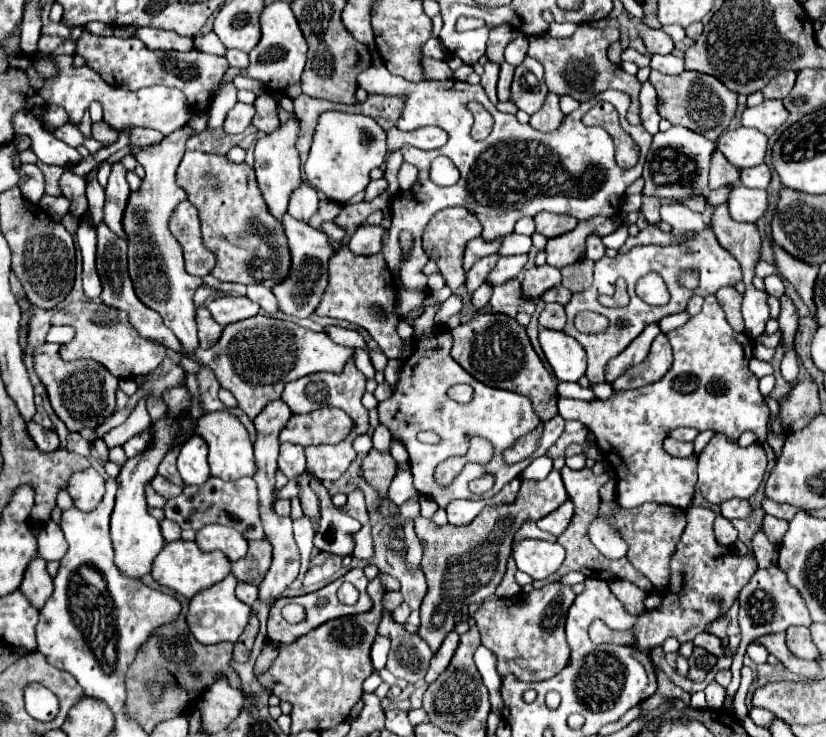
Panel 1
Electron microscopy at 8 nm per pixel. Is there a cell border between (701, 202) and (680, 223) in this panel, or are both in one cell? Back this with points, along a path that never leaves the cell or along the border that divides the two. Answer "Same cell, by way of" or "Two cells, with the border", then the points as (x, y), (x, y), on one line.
Two cells, with the border (672, 201), (677, 204), (682, 204), (685, 207), (688, 207), (689, 209), (691, 209), (691, 211), (695, 211), (697, 213), (702, 214)

